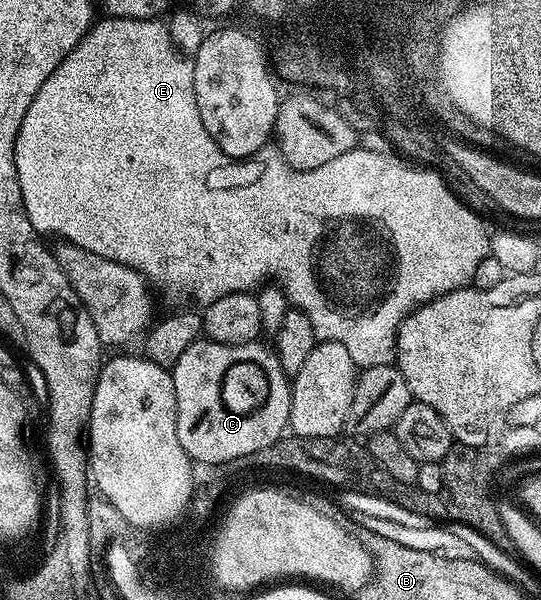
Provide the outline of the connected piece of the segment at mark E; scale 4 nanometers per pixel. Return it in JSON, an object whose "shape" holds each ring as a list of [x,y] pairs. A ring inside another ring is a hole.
{"shape":[[[101,18],[101,22],[99,19],[58,64],[46,84],[38,88],[38,96],[34,96],[16,137],[18,184],[22,188],[26,212],[37,229],[64,234],[60,236],[78,248],[134,270],[149,283],[157,282],[162,293],[176,294],[180,302],[193,298],[200,308],[209,306],[227,294],[256,292],[273,282],[288,299],[289,307],[311,322],[317,339],[342,344],[342,348],[350,352],[350,360],[354,360],[357,368],[393,365],[396,361],[396,337],[405,318],[444,294],[467,287],[474,276],[474,268],[478,268],[478,264],[489,257],[492,248],[490,230],[484,227],[483,220],[476,215],[477,211],[457,197],[435,170],[416,164],[407,166],[408,162],[395,153],[379,154],[376,148],[359,148],[342,152],[334,156],[334,160],[313,170],[293,170],[284,168],[283,159],[278,156],[263,162],[260,156],[241,160],[222,152],[210,132],[206,132],[202,116],[198,116],[192,58],[177,53],[168,35],[167,25],[155,18]]]}

